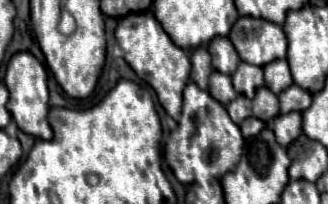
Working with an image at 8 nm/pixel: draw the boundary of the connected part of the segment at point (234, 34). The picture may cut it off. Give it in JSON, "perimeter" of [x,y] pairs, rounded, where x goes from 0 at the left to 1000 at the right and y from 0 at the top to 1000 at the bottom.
{"perimeter":[[[732,83],[701,152],[701,201],[738,299],[817,319],[848,279],[872,289],[872,172],[854,123],[774,83]]]}

